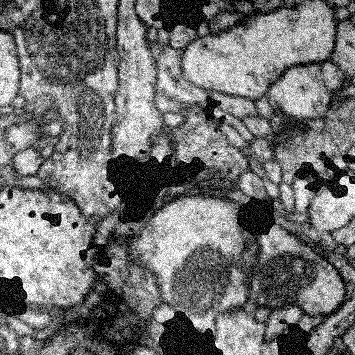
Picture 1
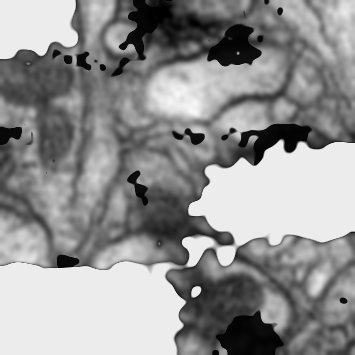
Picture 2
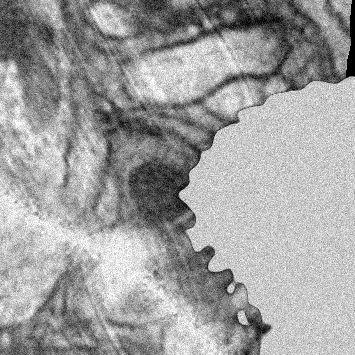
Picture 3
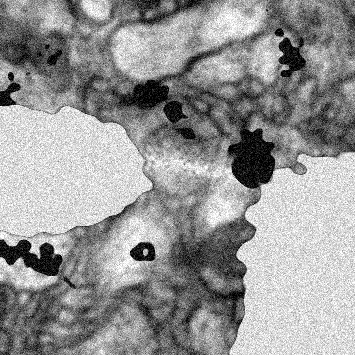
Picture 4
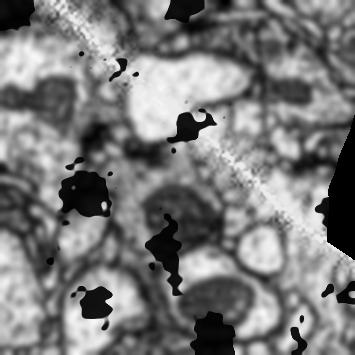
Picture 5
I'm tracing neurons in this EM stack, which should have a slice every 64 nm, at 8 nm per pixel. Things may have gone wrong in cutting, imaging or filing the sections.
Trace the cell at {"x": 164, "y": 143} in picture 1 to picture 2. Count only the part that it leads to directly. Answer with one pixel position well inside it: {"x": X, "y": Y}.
{"x": 118, "y": 203}

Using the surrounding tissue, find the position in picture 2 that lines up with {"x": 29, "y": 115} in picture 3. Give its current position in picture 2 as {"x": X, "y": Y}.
{"x": 42, "y": 150}

